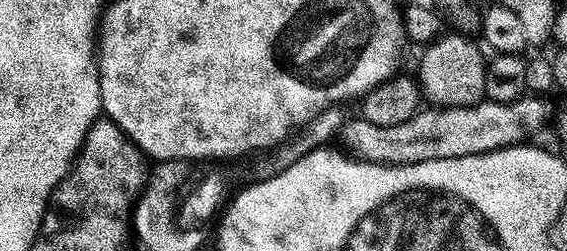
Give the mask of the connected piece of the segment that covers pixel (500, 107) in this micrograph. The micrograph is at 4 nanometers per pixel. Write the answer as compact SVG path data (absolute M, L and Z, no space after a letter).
M526 94L520 100L511 102L495 102L480 99L476 104L463 106L425 106L407 122L399 122L399 126L375 126L364 118L350 119L343 129L343 137L355 148L360 155L377 164L414 164L415 162L431 162L439 158L463 158L484 152L494 152L500 148L516 148L524 145L536 132L545 128L549 120L548 99L537 94Z

